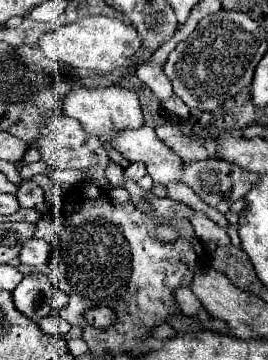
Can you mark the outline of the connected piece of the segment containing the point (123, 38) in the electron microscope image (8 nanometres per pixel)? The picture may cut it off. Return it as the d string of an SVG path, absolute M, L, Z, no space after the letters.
M85 16L73 24L61 26L53 32L47 32L39 38L37 44L51 62L65 62L73 68L97 70L97 72L111 72L115 68L127 66L133 54L141 46L141 38L133 26L123 24L121 20L107 18L107 16Z

